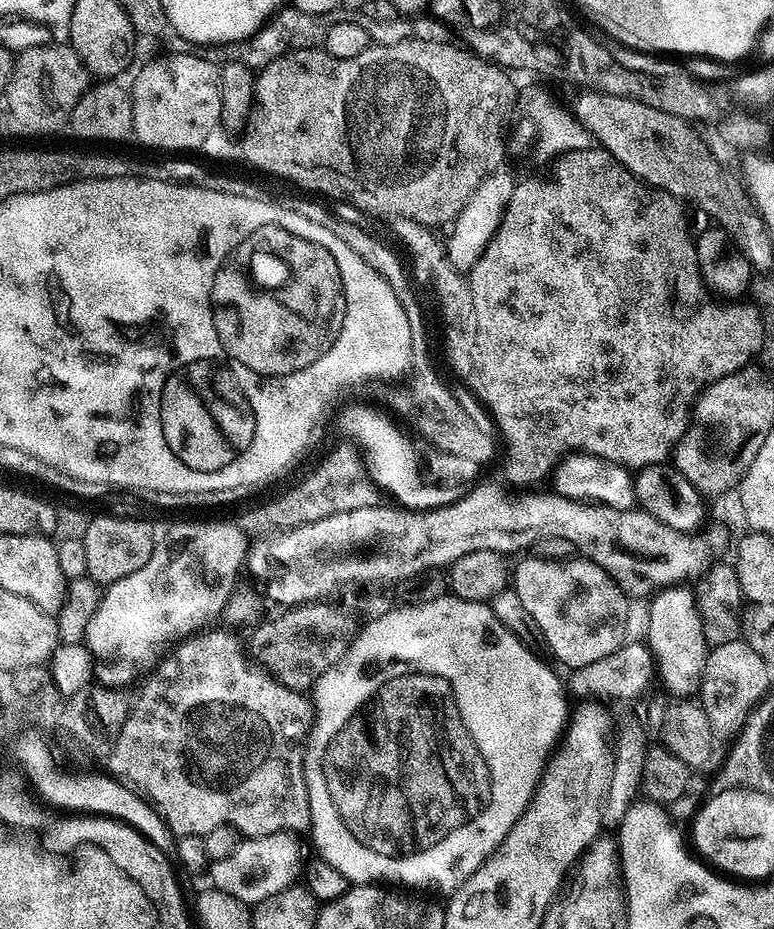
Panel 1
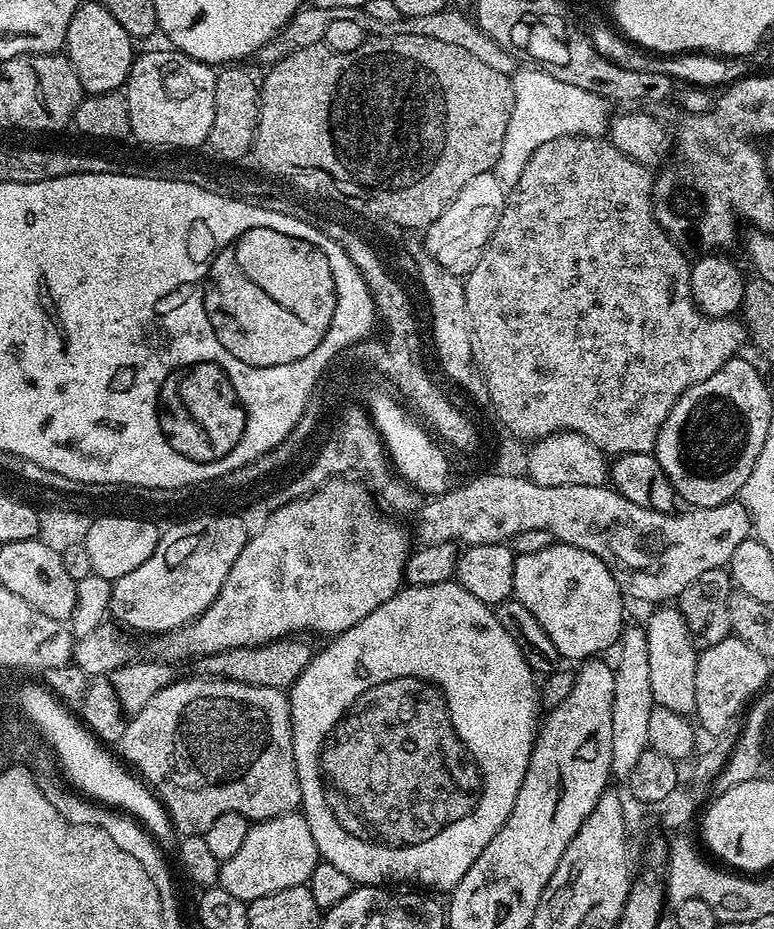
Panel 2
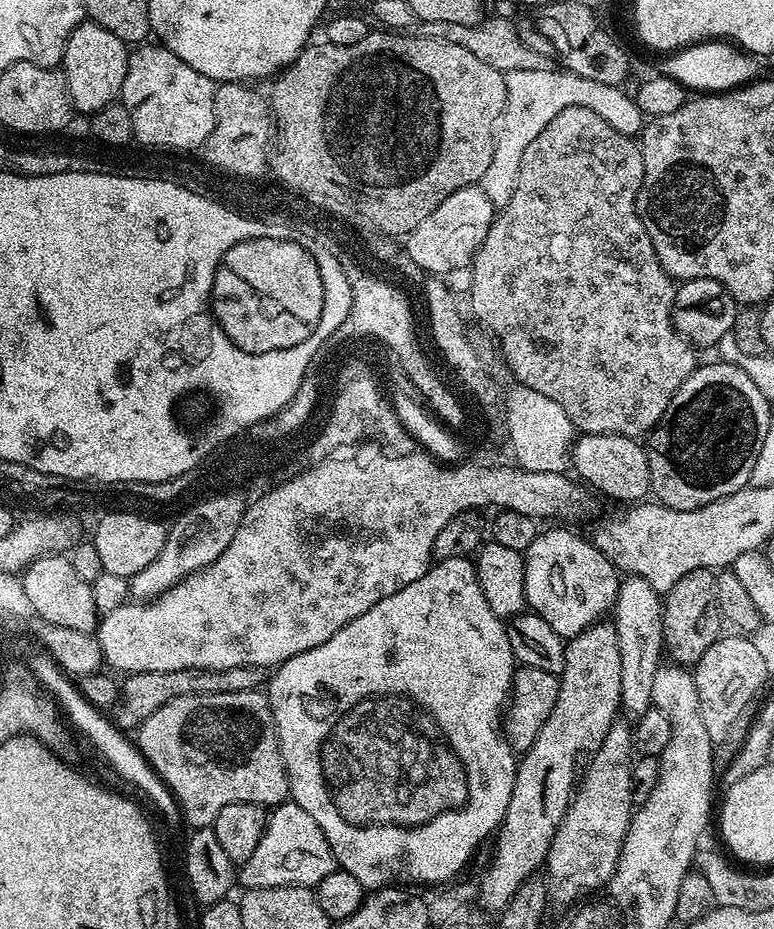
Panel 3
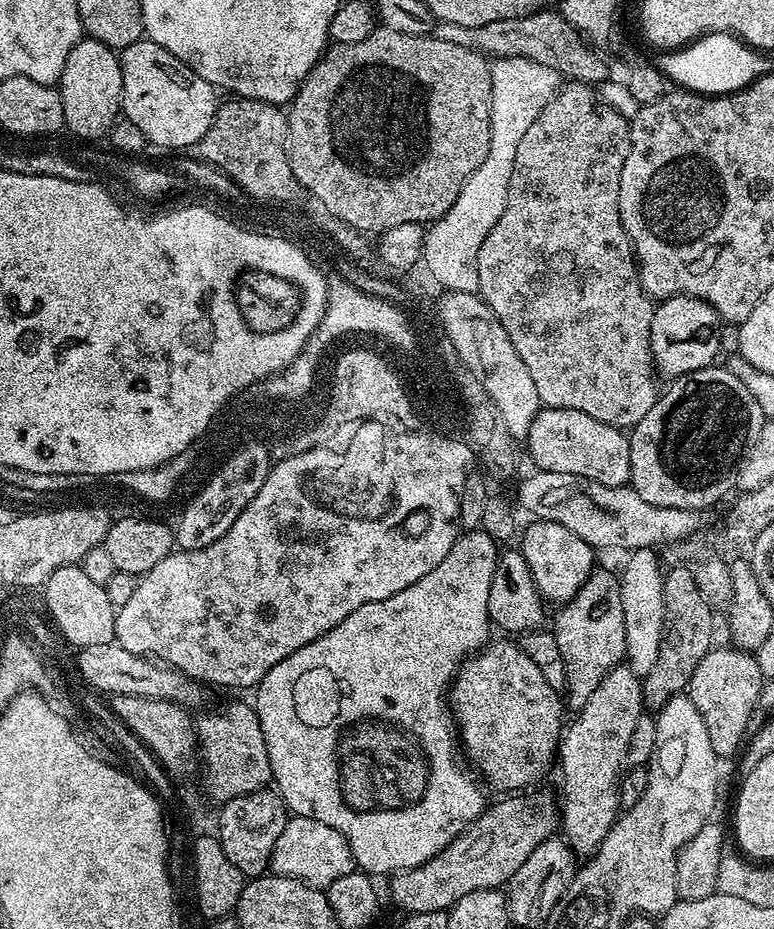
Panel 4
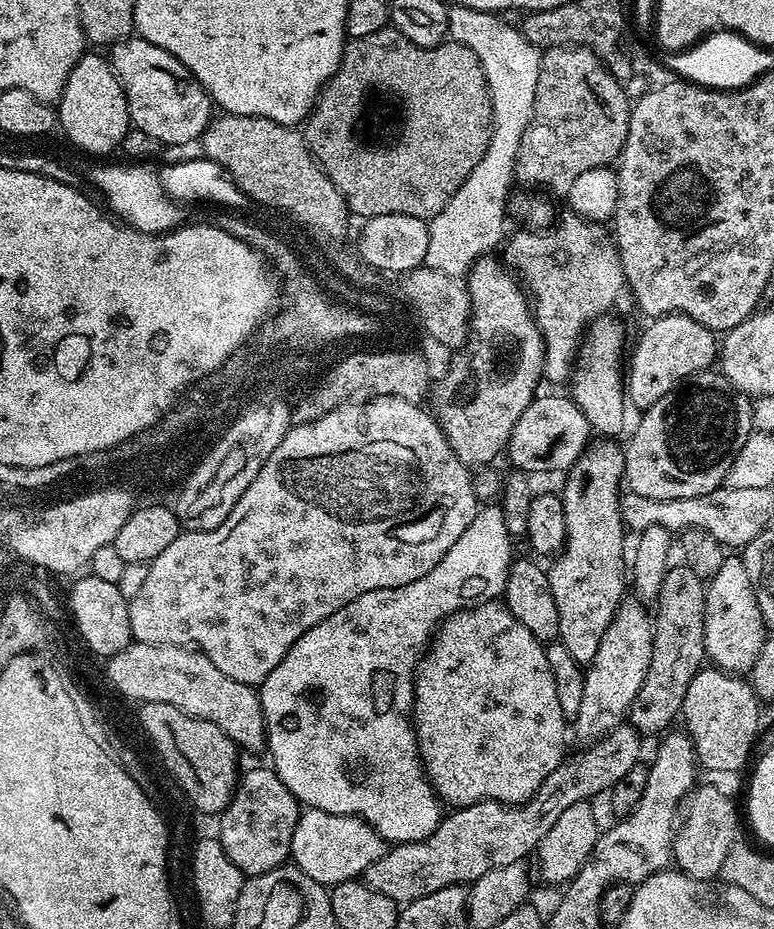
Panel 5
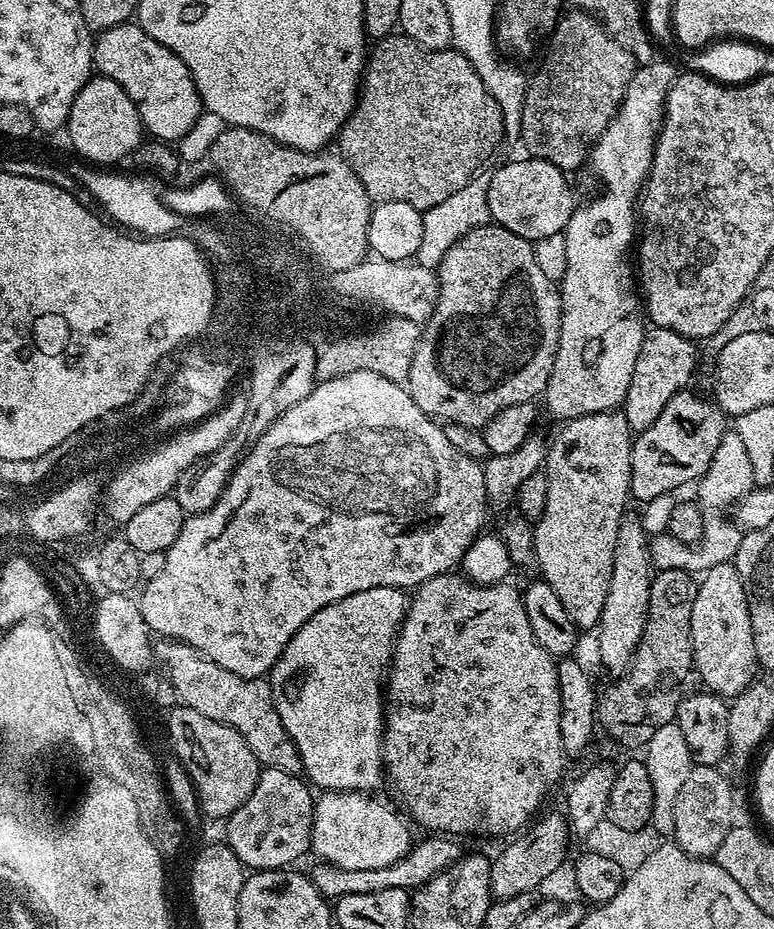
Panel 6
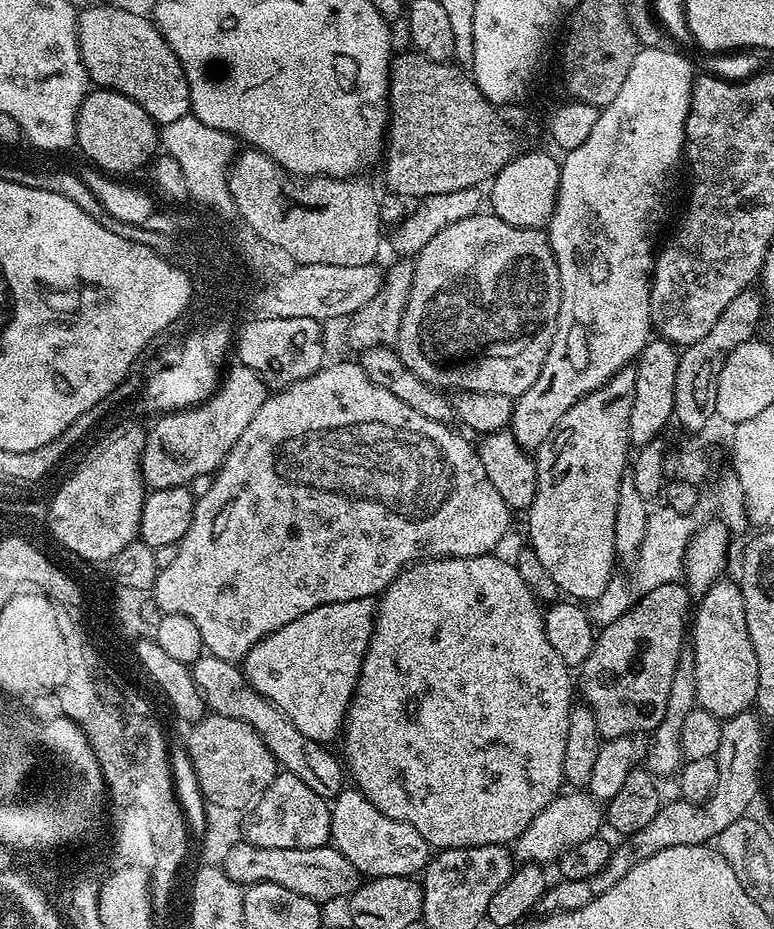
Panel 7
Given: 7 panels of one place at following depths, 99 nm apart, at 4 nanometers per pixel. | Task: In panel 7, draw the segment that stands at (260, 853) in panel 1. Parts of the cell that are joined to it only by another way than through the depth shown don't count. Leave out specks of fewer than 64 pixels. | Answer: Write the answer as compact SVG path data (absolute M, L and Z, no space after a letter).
M359 790L339 792L330 804L331 843L360 872L361 877L411 876L423 873L430 859L430 846L414 826L386 818Z

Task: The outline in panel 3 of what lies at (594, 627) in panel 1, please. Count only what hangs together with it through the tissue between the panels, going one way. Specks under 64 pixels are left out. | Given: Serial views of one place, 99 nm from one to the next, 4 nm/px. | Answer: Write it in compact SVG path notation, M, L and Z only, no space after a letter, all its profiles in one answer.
M544 528L523 554L528 608L546 618L554 634L565 638L577 636L591 624L601 623L613 611L621 573L587 535L579 536L568 528Z

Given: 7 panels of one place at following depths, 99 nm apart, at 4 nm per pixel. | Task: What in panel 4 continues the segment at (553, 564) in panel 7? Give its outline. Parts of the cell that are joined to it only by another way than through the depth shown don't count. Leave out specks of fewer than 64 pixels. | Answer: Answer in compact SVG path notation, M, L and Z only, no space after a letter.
M594 570L588 575L588 580L574 594L572 600L555 609L556 621L551 621L550 631L558 642L558 650L562 653L562 662L566 666L566 704L569 709L579 710L586 706L590 694L598 690L598 682L606 678L611 668L617 667L625 659L626 624L623 622L622 598L620 597L620 582L617 573Z

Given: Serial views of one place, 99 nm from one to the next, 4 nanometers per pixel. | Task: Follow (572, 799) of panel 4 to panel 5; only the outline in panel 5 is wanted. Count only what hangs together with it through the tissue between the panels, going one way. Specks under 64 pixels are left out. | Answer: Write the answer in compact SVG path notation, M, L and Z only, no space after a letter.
M636 598L621 600L610 626L606 626L606 634L602 634L602 642L598 642L598 654L586 666L582 706L578 706L574 721L576 732L584 742L599 740L625 723L634 698L638 698L638 690L642 690L642 682L650 670L654 631L653 619L644 613L643 607Z

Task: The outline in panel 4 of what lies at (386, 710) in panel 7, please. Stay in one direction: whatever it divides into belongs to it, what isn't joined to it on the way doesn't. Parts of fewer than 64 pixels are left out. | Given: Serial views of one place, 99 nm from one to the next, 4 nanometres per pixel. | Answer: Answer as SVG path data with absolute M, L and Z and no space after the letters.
M493 639L460 665L450 685L450 712L462 741L463 755L480 767L479 775L484 775L494 787L501 788L504 791L501 793L516 794L527 789L524 788L527 784L534 783L547 770L551 760L553 763L566 724L566 704L561 693L554 691L550 682L542 678L542 670L534 666L515 639L500 639L504 640Z

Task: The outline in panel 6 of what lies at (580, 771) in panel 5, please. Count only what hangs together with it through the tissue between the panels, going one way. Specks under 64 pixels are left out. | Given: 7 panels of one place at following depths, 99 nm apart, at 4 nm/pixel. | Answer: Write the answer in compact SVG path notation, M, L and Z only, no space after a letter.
M443 834L425 835L425 840L413 843L412 849L398 862L390 862L390 866L382 866L382 870L342 870L333 864L317 863L316 869L310 872L318 890L326 898L339 898L346 894L374 894L374 890L390 890L391 888L407 888L417 890L430 882L439 872L446 871L462 856L462 850L453 837Z

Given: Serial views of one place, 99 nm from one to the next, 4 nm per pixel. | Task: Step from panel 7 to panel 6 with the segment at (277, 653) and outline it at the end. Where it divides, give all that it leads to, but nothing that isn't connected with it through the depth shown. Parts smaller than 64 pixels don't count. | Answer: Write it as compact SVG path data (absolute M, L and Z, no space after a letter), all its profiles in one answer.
M378 586L374 590L358 590L358 594L350 594L338 602L330 602L330 606L322 606L304 623L290 638L290 642L282 650L278 662L273 666L270 673L270 683L272 686L272 701L276 703L278 718L282 718L282 726L286 734L294 742L294 746L300 755L300 767L303 775L317 789L331 790L334 792L367 792L375 793L375 788L385 787L386 773L384 770L384 698L386 695L386 673L390 667L392 659L392 650L396 646L396 635L400 632L400 623L408 612L409 593L401 588L394 586Z

